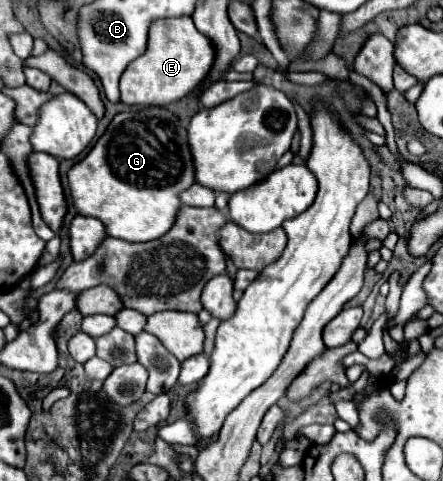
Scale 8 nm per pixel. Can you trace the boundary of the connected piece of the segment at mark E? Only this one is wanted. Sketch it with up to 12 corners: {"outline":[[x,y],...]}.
{"outline":[[191,17],[155,19],[121,77],[125,105],[167,105],[209,75]]}

